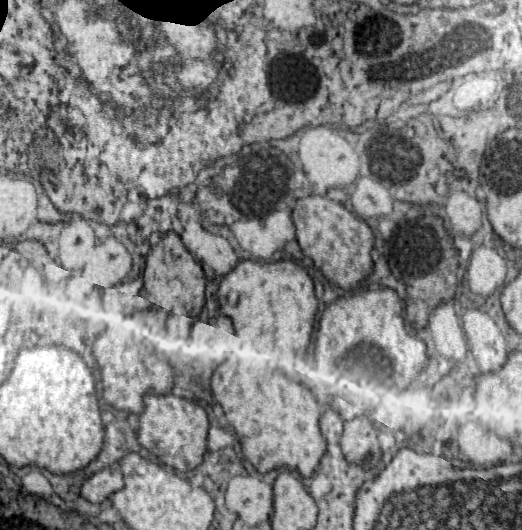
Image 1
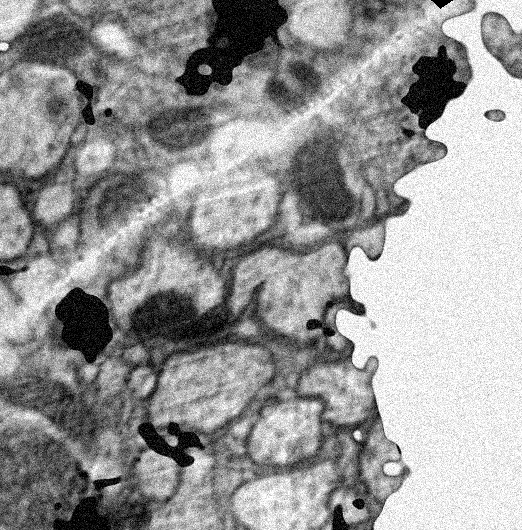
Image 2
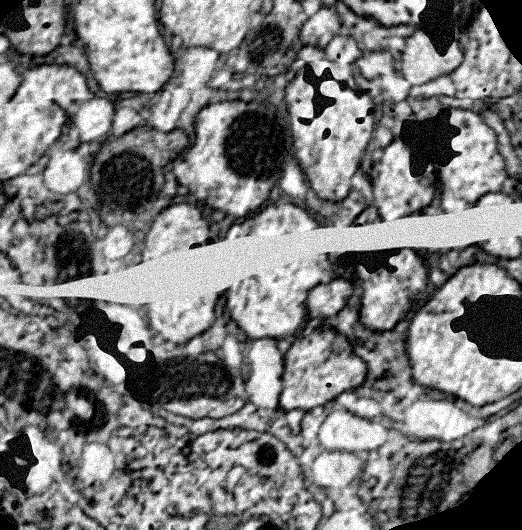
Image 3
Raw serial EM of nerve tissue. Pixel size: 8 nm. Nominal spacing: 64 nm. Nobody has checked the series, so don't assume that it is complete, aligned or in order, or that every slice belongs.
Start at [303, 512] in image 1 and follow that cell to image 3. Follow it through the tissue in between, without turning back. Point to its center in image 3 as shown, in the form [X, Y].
[428, 55]

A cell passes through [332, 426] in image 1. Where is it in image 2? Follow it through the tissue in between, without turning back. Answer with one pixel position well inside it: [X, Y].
[142, 382]

